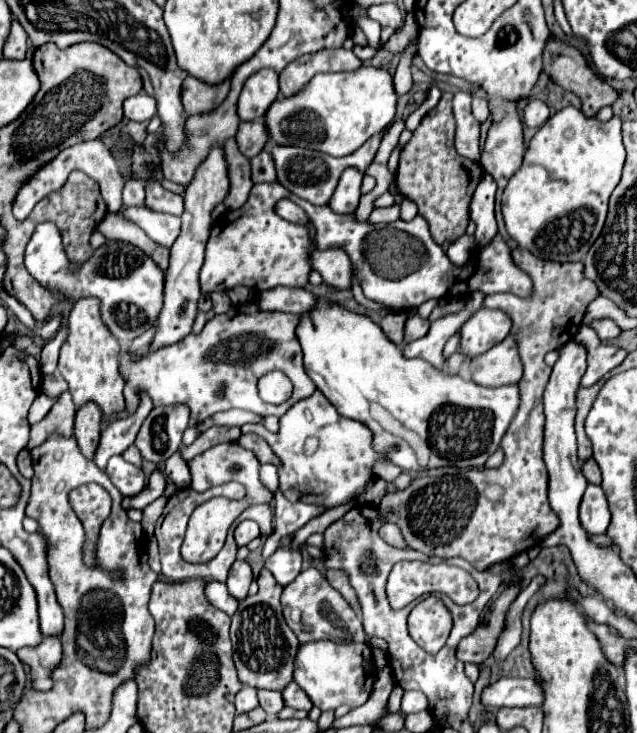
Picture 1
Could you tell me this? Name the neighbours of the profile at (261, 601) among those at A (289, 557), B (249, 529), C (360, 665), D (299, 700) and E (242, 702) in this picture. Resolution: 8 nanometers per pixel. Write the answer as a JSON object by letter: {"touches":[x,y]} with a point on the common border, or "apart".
{"A":{"touches":[273,576]},"B":"apart","C":{"touches":[294,661]},"D":{"touches":[287,685]},"E":{"touches":[250,686]}}

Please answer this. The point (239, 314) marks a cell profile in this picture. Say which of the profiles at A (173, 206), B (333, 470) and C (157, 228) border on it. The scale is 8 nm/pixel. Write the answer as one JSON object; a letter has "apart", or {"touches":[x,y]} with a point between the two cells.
{"A":"apart","B":{"touches":[298,401]},"C":"apart"}

